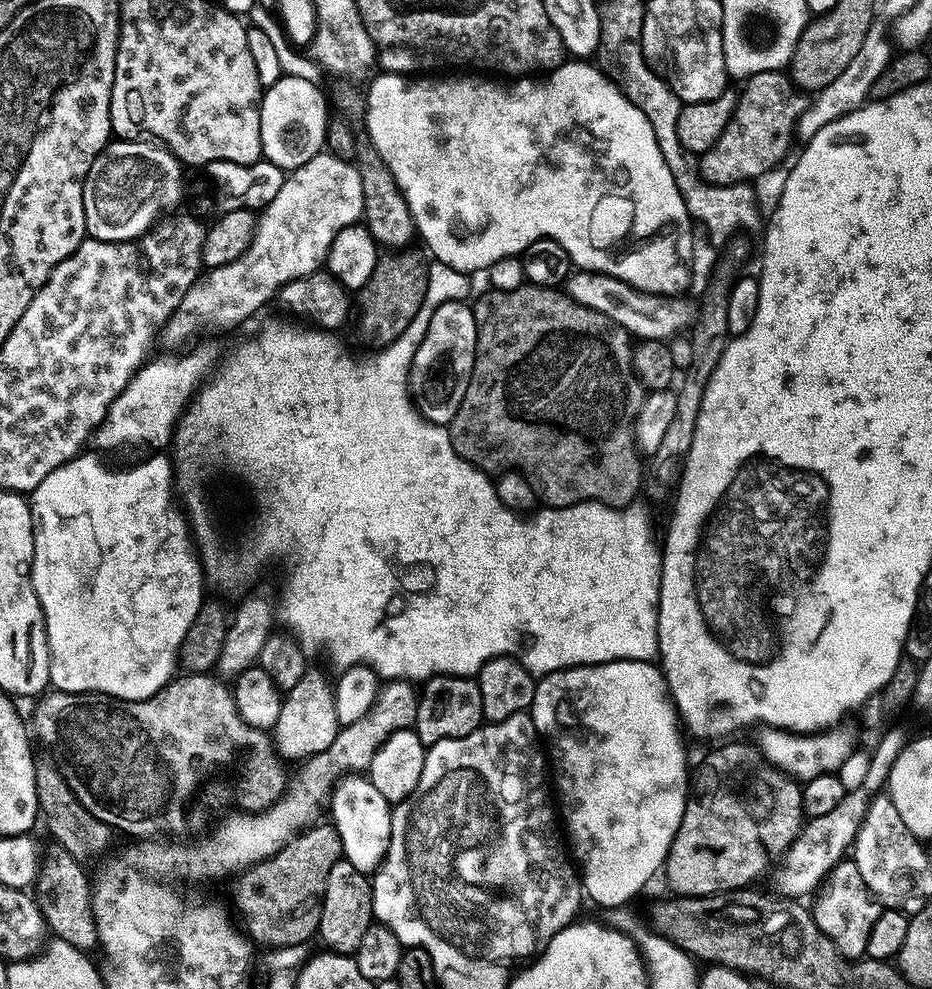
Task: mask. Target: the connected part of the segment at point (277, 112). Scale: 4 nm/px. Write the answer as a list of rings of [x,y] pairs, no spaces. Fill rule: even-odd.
[[[282,75],[280,80],[263,89],[260,98],[260,151],[263,159],[274,166],[291,170],[310,162],[325,147],[328,138],[328,104],[324,101],[324,92],[319,83],[305,78]]]

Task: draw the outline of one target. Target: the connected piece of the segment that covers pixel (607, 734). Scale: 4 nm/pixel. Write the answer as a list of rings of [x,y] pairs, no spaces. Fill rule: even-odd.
[[[615,660],[605,664],[580,664],[576,668],[562,668],[536,680],[530,715],[537,733],[543,737],[550,749],[550,768],[554,773],[554,788],[558,793],[558,812],[566,825],[566,836],[570,841],[571,851],[578,861],[578,875],[582,881],[583,895],[587,899],[589,896],[594,903],[601,904],[604,910],[623,909],[627,905],[624,903],[634,899],[647,886],[648,879],[655,872],[657,875],[663,869],[664,860],[674,842],[674,834],[678,834],[678,826],[682,822],[688,805],[690,791],[688,752],[684,749],[683,738],[680,737],[682,721],[676,711],[676,704],[668,692],[664,673],[655,663],[646,660]]]

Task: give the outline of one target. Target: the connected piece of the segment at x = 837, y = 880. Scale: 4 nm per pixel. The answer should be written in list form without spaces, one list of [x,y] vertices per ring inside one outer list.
[[[840,858],[829,870],[822,887],[819,889],[816,905],[811,905],[810,911],[816,925],[834,942],[836,951],[848,960],[861,959],[866,953],[866,942],[870,942],[870,929],[878,922],[878,914],[882,905],[867,888],[861,871],[852,858]]]

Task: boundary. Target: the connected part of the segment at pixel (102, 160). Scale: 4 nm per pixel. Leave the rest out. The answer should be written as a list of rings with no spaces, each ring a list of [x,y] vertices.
[[[144,138],[113,139],[94,158],[84,179],[85,233],[93,240],[115,244],[135,241],[165,210],[175,209],[172,207],[181,202],[183,176],[180,161],[159,143]]]

